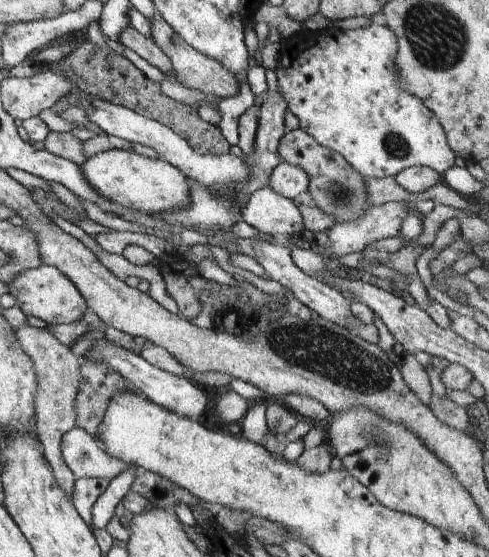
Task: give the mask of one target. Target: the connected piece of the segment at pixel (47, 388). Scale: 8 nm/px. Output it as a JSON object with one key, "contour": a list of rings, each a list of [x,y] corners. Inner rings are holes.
{"contour":[[[31,321],[29,325],[22,325],[16,329],[18,343],[22,351],[32,359],[36,371],[36,393],[34,394],[35,430],[38,440],[44,449],[44,457],[51,465],[58,485],[62,491],[72,499],[74,483],[77,480],[72,470],[66,465],[61,456],[61,441],[67,431],[75,427],[76,397],[82,381],[81,364],[83,360],[76,357],[71,348],[60,343],[54,334],[49,333],[40,323]]]}

